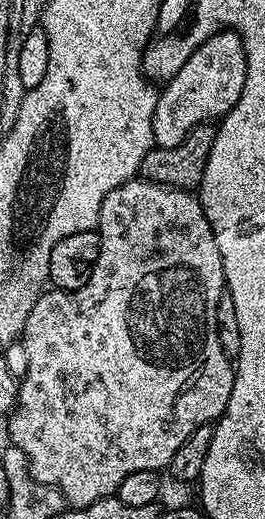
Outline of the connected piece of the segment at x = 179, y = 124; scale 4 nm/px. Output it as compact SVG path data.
M219 30L199 42L202 43L187 58L185 55L181 65L171 73L175 74L170 83L168 78L161 87L156 112L152 116L154 146L176 148L192 128L225 118L244 92L246 57L242 38L232 30Z

